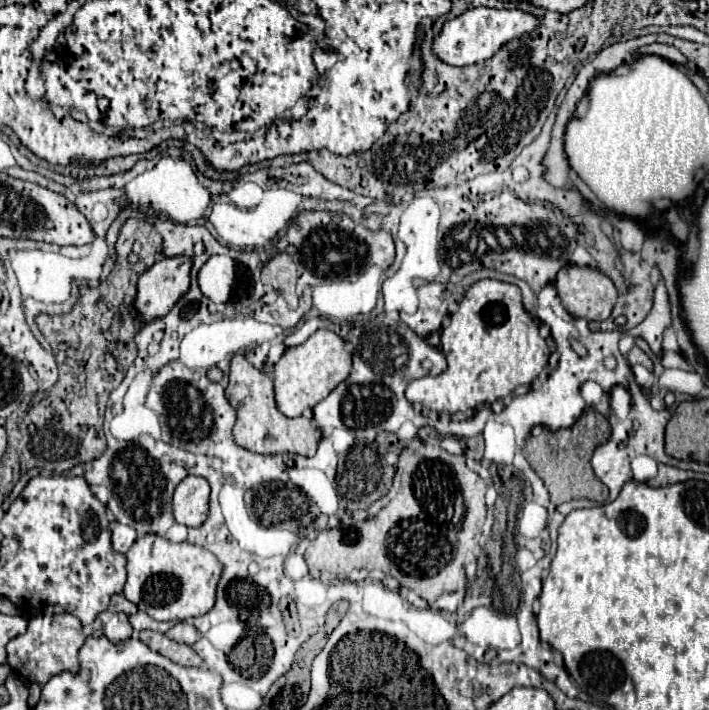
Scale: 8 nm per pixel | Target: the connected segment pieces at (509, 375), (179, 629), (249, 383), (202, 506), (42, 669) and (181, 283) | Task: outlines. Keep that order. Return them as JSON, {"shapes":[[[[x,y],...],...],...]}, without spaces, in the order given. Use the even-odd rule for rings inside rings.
{"shapes":[[[[495,279],[477,281],[467,289],[459,309],[449,319],[449,325],[441,331],[441,351],[449,367],[437,377],[413,381],[407,389],[411,403],[421,403],[439,413],[465,413],[481,403],[491,405],[507,397],[519,385],[529,385],[549,361],[545,339],[539,337],[539,327],[525,311],[521,291],[515,285]]],[[[175,623],[165,635],[169,639],[173,639],[177,643],[185,643],[185,645],[193,645],[201,637],[197,627],[193,627],[191,623]]],[[[235,355],[231,359],[231,375],[227,397],[231,405],[237,409],[237,423],[233,427],[233,439],[239,447],[259,453],[259,455],[283,455],[295,453],[303,457],[313,457],[317,451],[317,427],[307,417],[285,417],[273,397],[273,379],[261,371],[257,371],[243,355]]],[[[185,477],[173,493],[173,517],[187,527],[201,527],[209,511],[209,483],[203,477]]],[[[71,613],[61,615],[39,615],[29,621],[27,633],[15,637],[7,645],[7,663],[11,665],[13,673],[27,683],[39,683],[41,687],[55,675],[63,671],[77,671],[79,659],[77,653],[85,643],[87,633],[81,621]]],[[[169,257],[155,261],[137,283],[137,297],[133,301],[141,323],[165,317],[171,307],[189,291],[189,257]]]]}

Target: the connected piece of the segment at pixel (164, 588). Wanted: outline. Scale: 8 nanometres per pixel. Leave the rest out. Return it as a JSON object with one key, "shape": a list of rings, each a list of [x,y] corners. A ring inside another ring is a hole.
{"shape":[[[143,535],[139,537],[131,549],[125,553],[127,559],[127,583],[123,595],[139,607],[139,611],[145,611],[157,621],[185,621],[189,617],[203,615],[213,609],[215,605],[215,587],[221,577],[221,563],[219,559],[209,553],[203,547],[191,545],[191,543],[171,543],[163,539],[161,535]]]}

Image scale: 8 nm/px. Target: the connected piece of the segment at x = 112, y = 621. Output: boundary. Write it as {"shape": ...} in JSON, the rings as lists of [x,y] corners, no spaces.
{"shape":[[[113,613],[111,617],[105,617],[109,621],[101,621],[103,625],[103,633],[99,635],[107,635],[111,637],[111,643],[119,643],[131,637],[131,625],[125,613]]]}

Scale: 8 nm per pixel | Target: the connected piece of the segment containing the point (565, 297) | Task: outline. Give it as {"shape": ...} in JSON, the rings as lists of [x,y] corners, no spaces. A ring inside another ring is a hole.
{"shape":[[[569,265],[557,273],[557,279],[553,285],[561,299],[561,305],[571,317],[583,317],[587,321],[605,321],[611,315],[613,305],[617,301],[617,289],[613,281],[595,267]]]}

